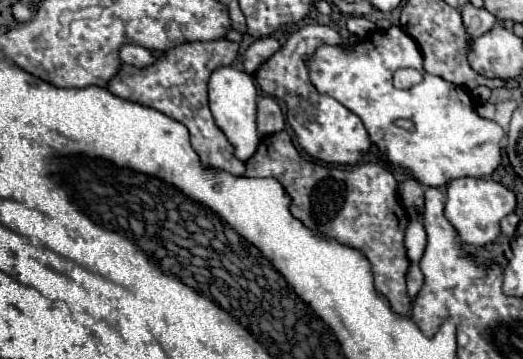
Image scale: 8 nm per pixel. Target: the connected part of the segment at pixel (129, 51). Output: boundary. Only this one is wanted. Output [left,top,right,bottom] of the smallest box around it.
[121,44,157,68]

